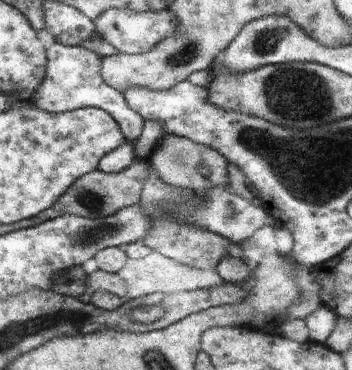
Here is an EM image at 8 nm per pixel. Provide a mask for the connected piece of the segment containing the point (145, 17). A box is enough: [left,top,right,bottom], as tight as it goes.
[93,8,176,55]

